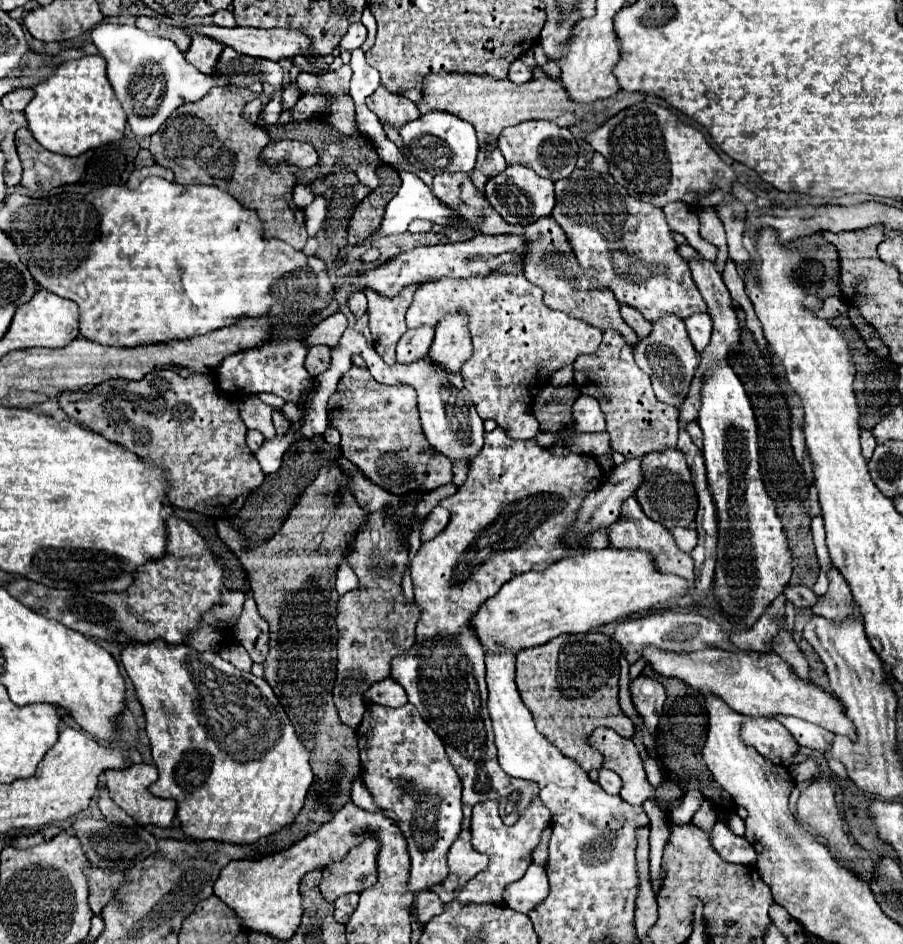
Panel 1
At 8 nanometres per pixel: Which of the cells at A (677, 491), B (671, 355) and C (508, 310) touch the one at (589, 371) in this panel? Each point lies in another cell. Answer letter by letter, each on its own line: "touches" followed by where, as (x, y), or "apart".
A: touches (658, 450)
B: touches (650, 380)
C: touches (591, 352)

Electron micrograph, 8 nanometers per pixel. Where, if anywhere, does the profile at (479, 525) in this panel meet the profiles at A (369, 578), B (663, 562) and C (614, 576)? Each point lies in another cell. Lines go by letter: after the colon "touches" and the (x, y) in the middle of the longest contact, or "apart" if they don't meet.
A: touches (413, 640)
B: touches (608, 536)
C: touches (522, 573)

